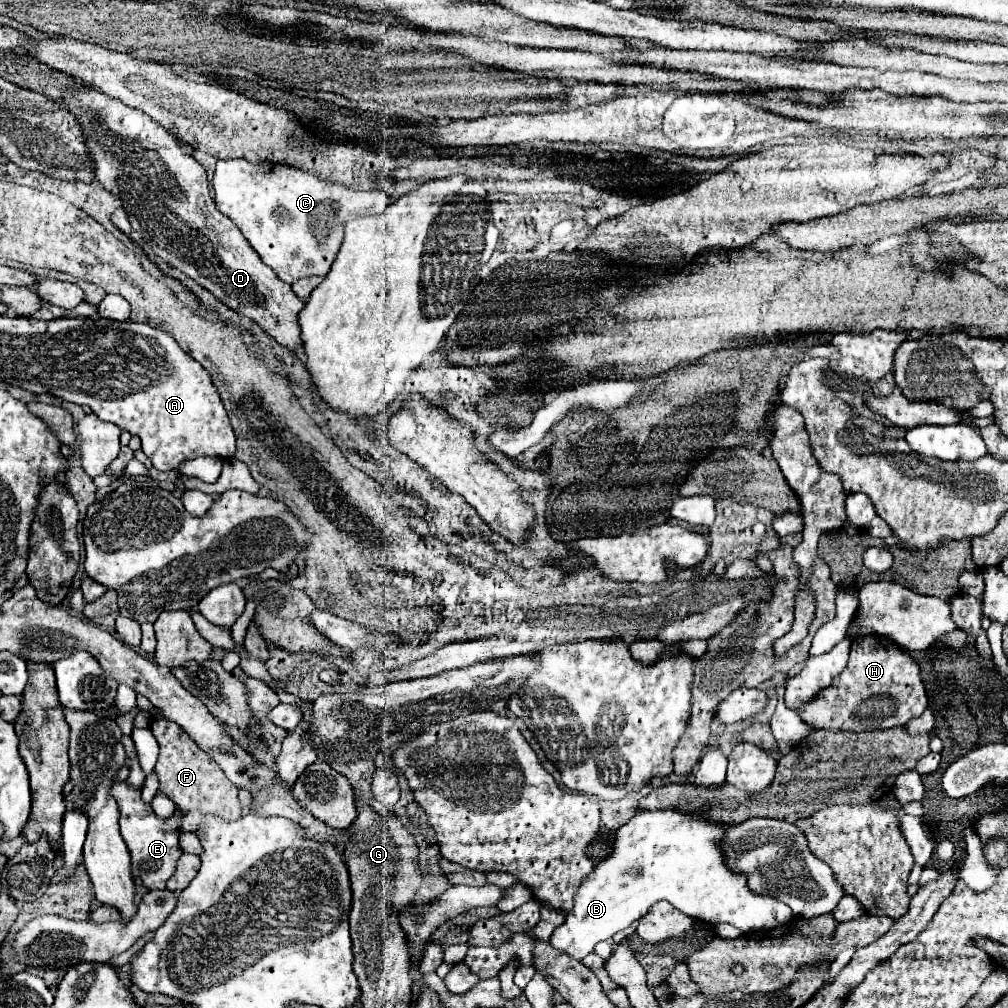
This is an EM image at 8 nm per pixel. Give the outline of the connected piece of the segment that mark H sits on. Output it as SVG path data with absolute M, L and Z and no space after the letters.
M864 635L852 641L846 669L830 687L818 691L816 701L808 699L798 709L798 715L812 729L862 733L906 725L910 719L922 715L926 703L928 695L918 663L896 643L878 635Z

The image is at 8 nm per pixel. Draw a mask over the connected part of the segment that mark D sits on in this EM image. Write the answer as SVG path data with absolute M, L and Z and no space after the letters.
M94 87L70 91L58 105L78 119L94 163L94 177L120 197L132 229L142 235L152 251L296 353L302 347L298 313L304 301L294 295L290 285L280 283L278 275L260 261L240 235L240 229L216 209L208 195L206 169L192 155L186 155L162 125Z

